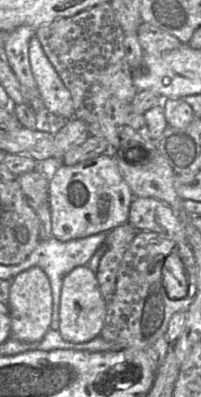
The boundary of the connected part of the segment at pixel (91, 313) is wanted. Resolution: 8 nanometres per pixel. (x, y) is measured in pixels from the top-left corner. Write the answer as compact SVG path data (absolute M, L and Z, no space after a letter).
M88 265L78 266L63 279L59 309L59 332L72 343L84 343L97 337L104 325L106 301L101 295L96 275Z

